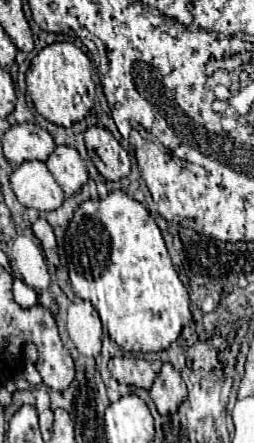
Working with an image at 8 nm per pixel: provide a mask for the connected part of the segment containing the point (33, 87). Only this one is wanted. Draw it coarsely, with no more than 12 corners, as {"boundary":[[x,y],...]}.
{"boundary":[[71,42],[31,60],[27,94],[67,128],[95,102],[91,60]]}

